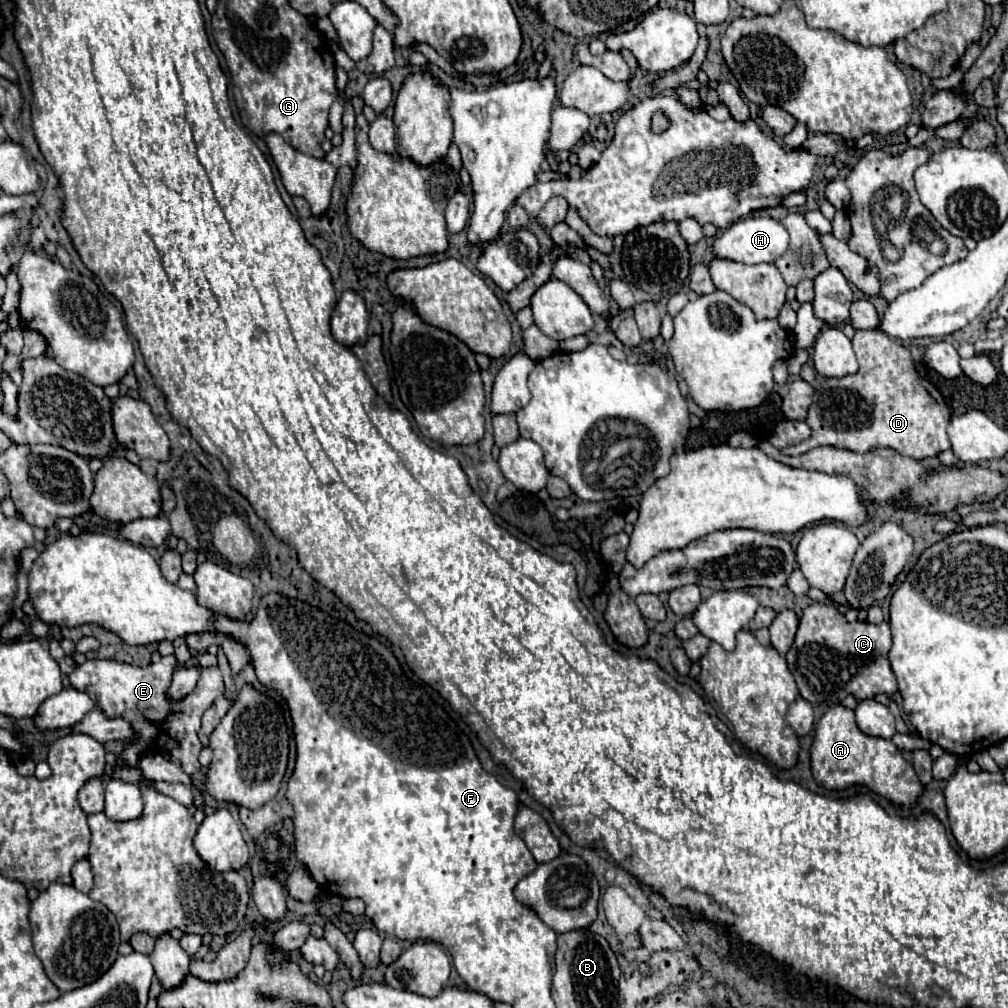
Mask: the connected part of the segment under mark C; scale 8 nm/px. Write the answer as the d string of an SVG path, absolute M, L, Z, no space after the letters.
M813 602L799 614L799 628L791 650L787 652L789 670L797 682L801 698L811 704L839 704L847 696L857 700L877 694L897 692L897 680L891 672L887 652L891 648L889 622L847 622L833 606Z

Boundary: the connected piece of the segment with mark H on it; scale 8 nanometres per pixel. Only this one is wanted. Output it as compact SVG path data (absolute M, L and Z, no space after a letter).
M748 216L731 224L723 234L719 234L711 246L715 258L725 258L743 264L761 264L761 262L775 262L789 246L787 230L771 217Z

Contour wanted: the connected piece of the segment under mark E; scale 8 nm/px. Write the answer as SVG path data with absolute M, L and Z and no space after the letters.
M163 656L157 664L149 664L145 668L135 668L131 664L115 660L87 660L85 664L75 666L75 670L69 674L69 684L81 692L87 692L107 716L121 716L133 726L137 740L133 744L127 744L123 752L123 758L129 766L135 766L145 750L151 752L163 748L169 752L171 762L181 766L187 774L193 774L201 768L197 762L201 754L197 732L201 728L203 712L213 706L219 694L223 694L223 678L217 666L201 668L201 678L195 690L187 698L171 702L167 698L167 688L175 666L175 656Z

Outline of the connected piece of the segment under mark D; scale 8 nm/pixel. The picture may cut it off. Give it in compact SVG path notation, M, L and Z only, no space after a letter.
M857 330L853 350L859 360L857 374L829 378L817 390L807 414L813 434L809 440L787 448L785 454L799 456L817 446L835 446L865 454L875 448L891 448L903 456L923 460L949 450L947 422L951 410L941 392L921 378L913 366L911 352L877 330Z

